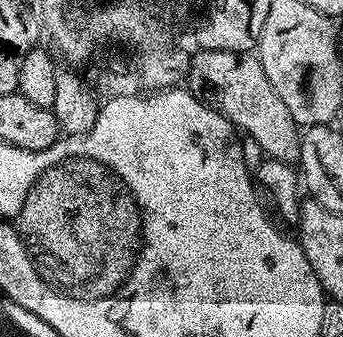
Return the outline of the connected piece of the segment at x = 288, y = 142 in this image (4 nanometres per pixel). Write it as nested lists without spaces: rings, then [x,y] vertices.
[[[204,47],[198,50],[198,53],[194,52],[189,58],[189,92],[201,98],[215,112],[224,115],[234,129],[246,129],[244,132],[255,139],[255,143],[259,143],[266,158],[290,163],[300,162],[302,130],[291,111],[287,111],[283,99],[275,95],[275,87],[271,87],[271,79],[267,79],[267,71],[263,71],[261,58],[256,52],[236,53]]]

